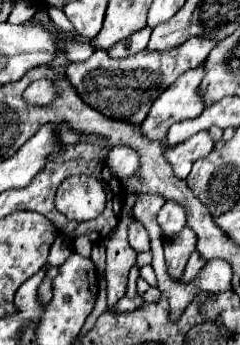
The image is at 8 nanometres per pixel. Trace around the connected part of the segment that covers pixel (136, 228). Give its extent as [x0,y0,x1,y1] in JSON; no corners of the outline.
[129,221,149,253]

